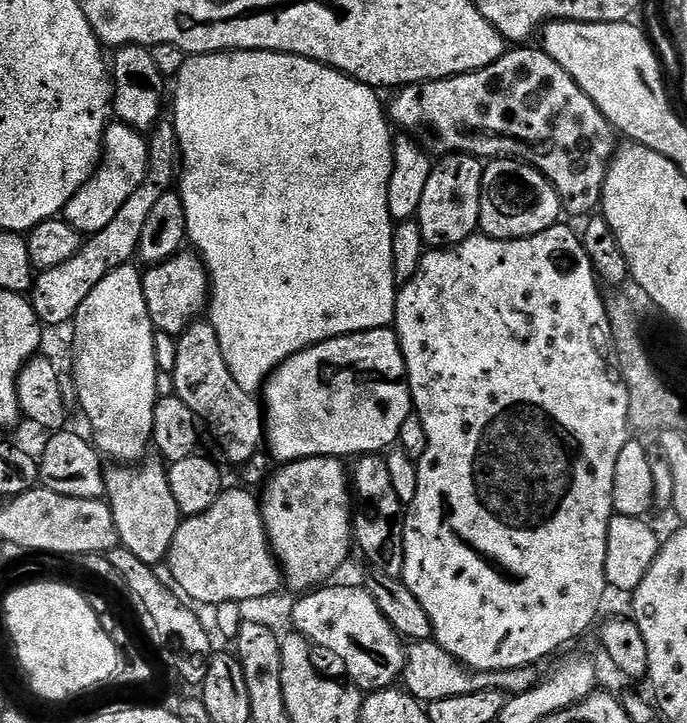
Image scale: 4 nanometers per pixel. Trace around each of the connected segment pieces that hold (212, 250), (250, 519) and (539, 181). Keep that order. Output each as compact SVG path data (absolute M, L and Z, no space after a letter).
M211 52L205 56L188 56L185 59L182 70L174 78L176 84L176 101L171 101L171 119L176 125L178 142L180 143L180 159L182 171L178 176L178 191L182 202L186 206L186 226L188 227L188 240L195 249L210 277L210 322L216 328L216 337L222 346L222 358L226 358L226 366L230 374L234 374L234 382L242 386L242 390L256 394L268 383L269 376L275 372L276 367L284 360L289 360L294 354L298 354L304 348L310 348L314 344L321 344L323 340L333 340L339 336L349 336L355 332L365 332L375 328L389 327L396 319L396 293L398 281L394 270L394 242L392 241L392 229L394 221L388 205L388 187L390 186L390 174L392 173L392 145L394 143L393 125L386 115L386 108L380 105L377 89L368 84L358 82L353 76L347 76L345 72L339 72L337 68L329 68L326 64L319 64L317 60L292 56L289 52Z
M232 488L229 492L228 489L221 491L220 497L214 502L214 506L210 506L210 510L181 519L178 534L174 534L174 542L168 551L167 568L172 575L171 583L189 601L197 600L200 604L210 606L226 602L242 604L250 598L274 595L282 588L280 565L276 562L276 555L272 553L257 497L255 495L252 497L250 493L243 492L240 488Z
M501 158L484 164L479 231L496 240L521 240L552 228L562 216L554 186L540 171L522 160Z

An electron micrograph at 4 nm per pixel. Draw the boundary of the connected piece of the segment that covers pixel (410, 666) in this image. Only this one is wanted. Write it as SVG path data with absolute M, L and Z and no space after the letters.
M435 639L413 640L406 648L402 684L409 696L427 706L442 702L442 698L462 698L464 694L479 692L503 692L508 696L518 696L538 682L536 671L535 667L530 667L501 672L473 672L465 664L446 654L446 650L442 650L442 646L436 643Z

